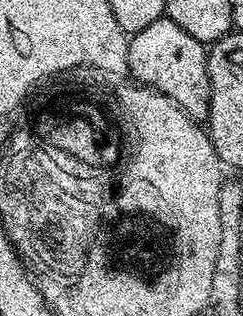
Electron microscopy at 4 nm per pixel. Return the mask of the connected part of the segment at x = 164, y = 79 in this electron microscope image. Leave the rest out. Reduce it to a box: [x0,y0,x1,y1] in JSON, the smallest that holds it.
[128,17,210,121]

